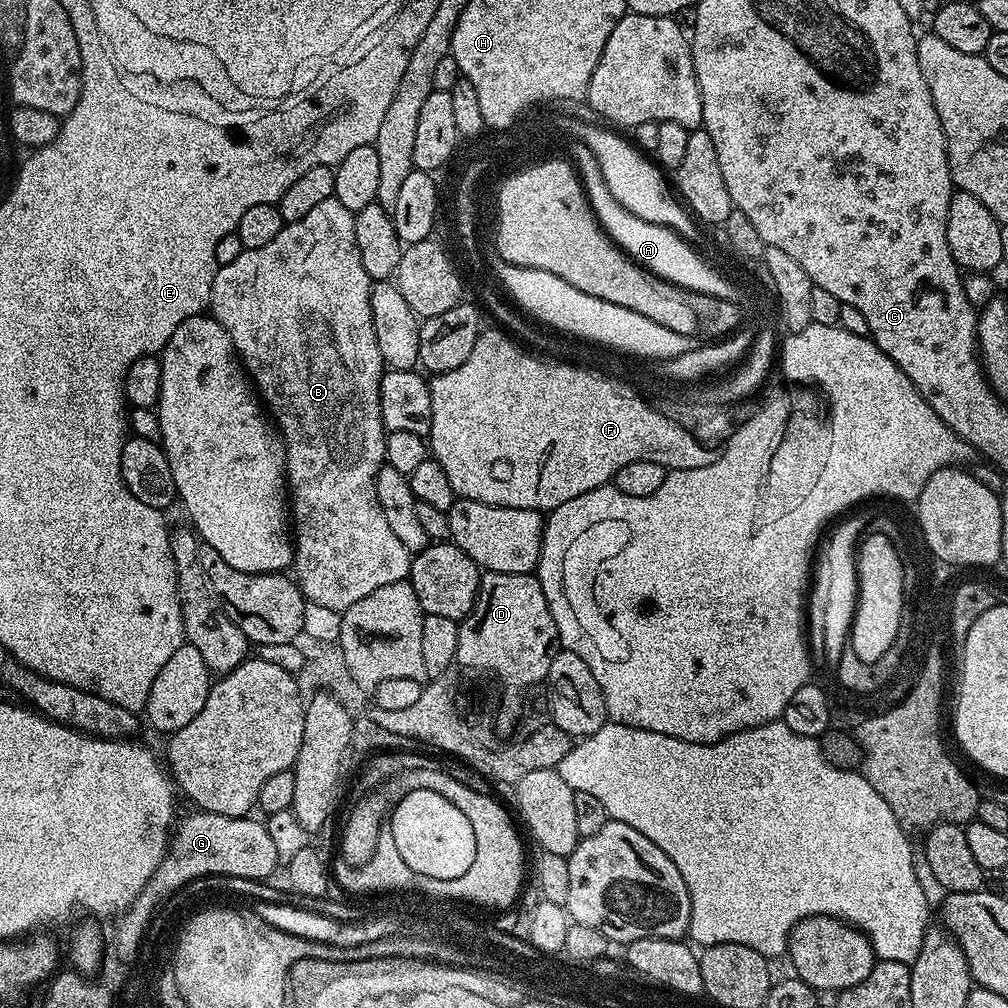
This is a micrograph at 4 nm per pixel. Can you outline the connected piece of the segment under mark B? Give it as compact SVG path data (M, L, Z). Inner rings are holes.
M323 200L318 202L318 206L314 206L314 210L310 210L303 218L298 218L298 222L293 224L285 223L283 230L278 233L271 242L266 242L266 246L258 246L257 248L246 248L242 254L238 254L238 258L234 258L234 262L219 265L216 277L212 283L212 303L210 305L210 315L216 319L226 330L226 334L230 334L230 342L234 342L236 347L236 355L240 357L244 371L248 373L251 383L254 385L255 391L258 393L261 401L266 405L267 411L276 415L274 419L275 427L281 436L284 437L284 449L286 450L286 460L288 467L286 469L286 492L290 497L290 516L294 521L294 576L300 585L301 592L304 593L305 601L318 603L320 606L329 607L330 610L343 613L345 608L354 606L354 602L358 602L358 598L366 598L366 594L374 594L374 590L378 590L378 586L390 586L390 582L398 582L399 580L408 580L408 571L412 568L413 553L409 552L406 546L402 546L402 542L394 535L394 530L390 530L390 526L386 523L385 516L382 515L382 506L378 506L378 494L376 493L376 475L380 468L385 467L384 459L384 437L386 429L382 422L382 406L380 405L380 378L386 371L386 365L382 354L378 350L378 338L374 338L374 318L370 310L370 294L372 293L373 280L366 274L366 266L362 266L362 258L358 254L358 242L354 238L354 222L355 215L346 210L346 206L342 206L342 202L337 200Z

